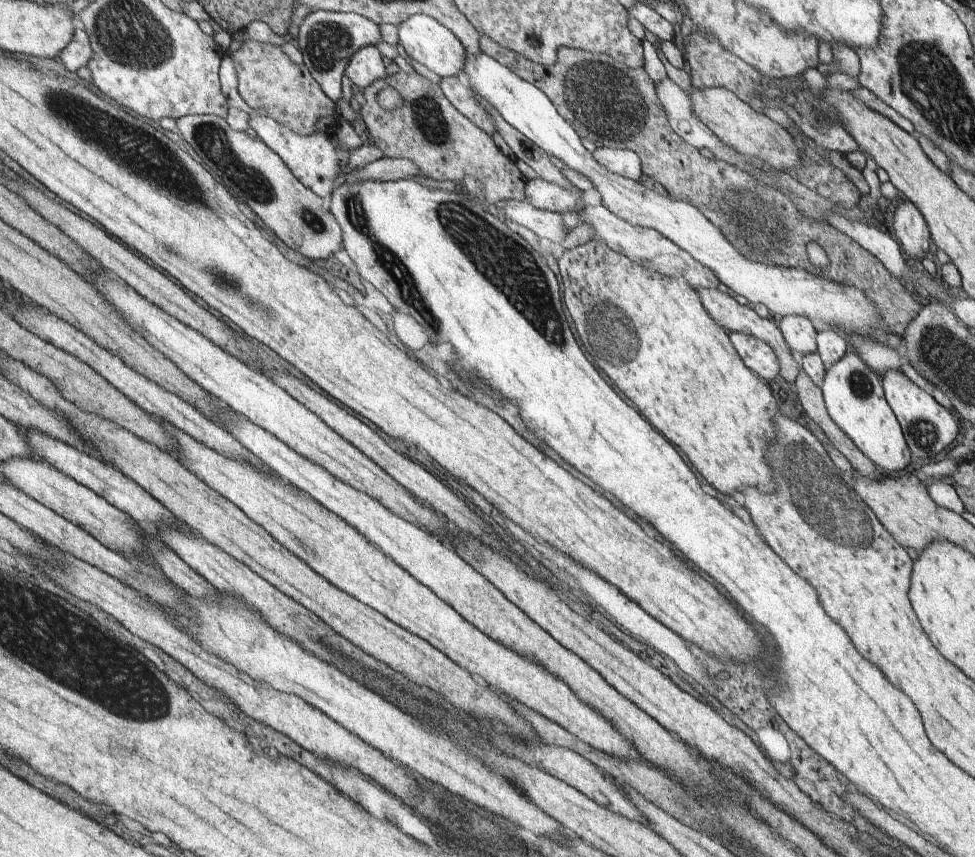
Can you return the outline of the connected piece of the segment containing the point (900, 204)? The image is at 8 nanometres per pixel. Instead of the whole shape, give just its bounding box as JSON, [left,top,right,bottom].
[894,197,931,257]

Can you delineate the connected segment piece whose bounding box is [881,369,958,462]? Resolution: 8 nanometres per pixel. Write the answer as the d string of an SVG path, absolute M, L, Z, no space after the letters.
M888 369L881 375L883 391L900 423L904 438L914 458L924 458L929 462L942 454L958 436L958 425L948 409L936 402L936 399L920 386L916 385L904 373L896 369Z

